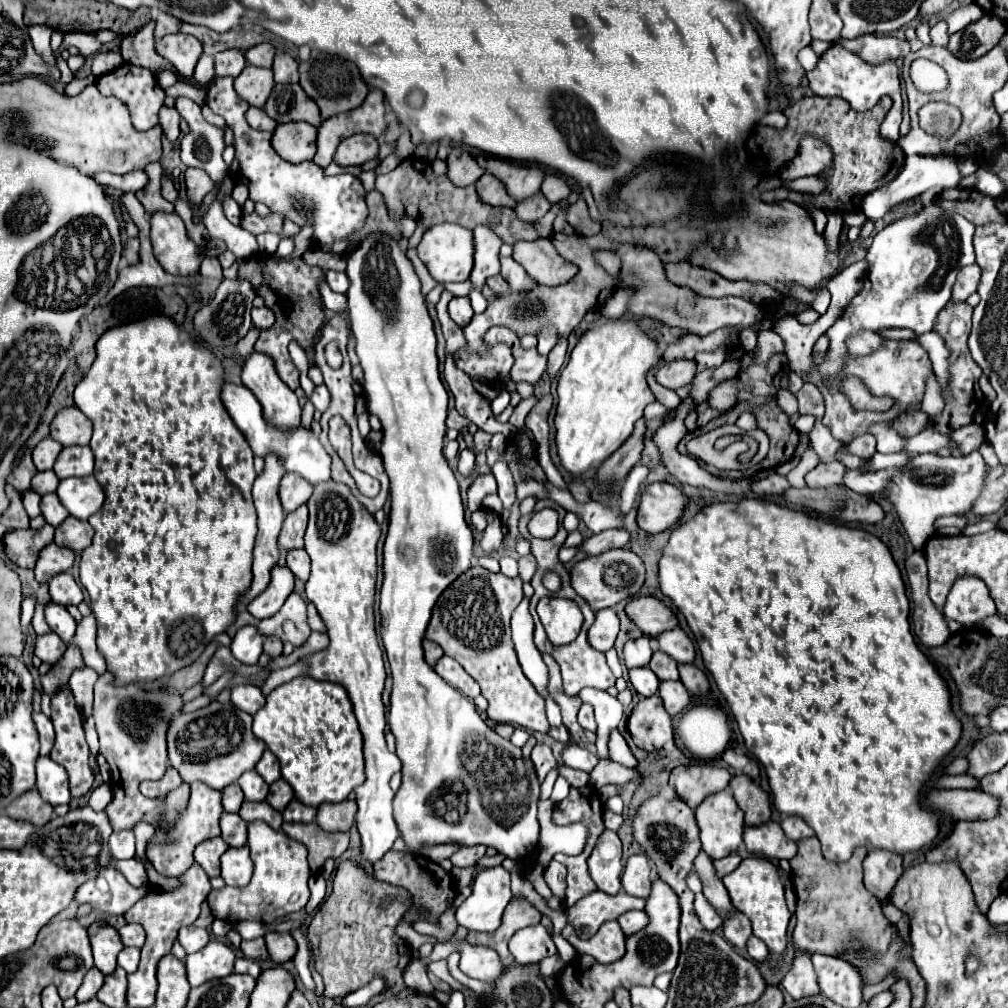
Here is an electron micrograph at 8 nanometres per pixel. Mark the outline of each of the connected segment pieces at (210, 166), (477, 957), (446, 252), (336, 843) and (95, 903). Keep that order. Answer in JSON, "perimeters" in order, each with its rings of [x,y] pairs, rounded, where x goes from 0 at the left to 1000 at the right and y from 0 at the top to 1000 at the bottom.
{"perimeters":[[[[175,96],[175,108],[188,124],[188,132],[183,134],[179,142],[181,160],[187,166],[202,168],[212,180],[212,189],[216,189],[220,178],[226,172],[226,166],[220,160],[220,150],[224,146],[222,132],[202,120],[202,116],[198,114],[198,106],[190,98]]],[[[460,934],[456,938],[456,961],[470,971],[482,973],[490,977],[492,969],[498,969],[502,959],[496,953],[496,947],[486,941],[486,939],[476,939],[476,938],[466,938]]],[[[450,221],[431,223],[421,231],[413,247],[415,247],[415,255],[421,259],[421,263],[425,265],[427,273],[433,279],[437,281],[462,279],[466,275],[466,269],[470,265],[470,235],[466,227],[450,223]]],[[[282,816],[280,824],[302,836],[306,842],[306,856],[310,866],[317,866],[323,852],[335,852],[345,840],[345,826],[323,826],[310,816]]],[[[105,860],[93,874],[87,874],[75,882],[73,894],[77,898],[89,896],[91,904],[123,908],[133,896],[143,892],[147,886],[147,878],[131,880],[113,860]]]]}

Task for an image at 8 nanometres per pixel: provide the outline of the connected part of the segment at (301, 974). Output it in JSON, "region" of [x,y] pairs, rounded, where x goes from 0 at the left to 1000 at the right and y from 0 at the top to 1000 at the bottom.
{"region":[[[292,922],[292,924],[290,924],[290,930],[294,932],[296,938],[294,947],[290,951],[295,962],[296,969],[306,982],[312,984],[313,974],[307,960],[309,943],[306,941],[306,934],[304,934],[304,928],[300,926],[300,922]]]}

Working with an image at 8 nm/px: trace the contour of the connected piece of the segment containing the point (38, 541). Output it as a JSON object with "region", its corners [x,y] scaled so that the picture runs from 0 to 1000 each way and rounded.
{"region":[[[44,521],[40,525],[18,525],[4,531],[4,547],[18,563],[34,564],[38,549],[54,537],[54,523]]]}

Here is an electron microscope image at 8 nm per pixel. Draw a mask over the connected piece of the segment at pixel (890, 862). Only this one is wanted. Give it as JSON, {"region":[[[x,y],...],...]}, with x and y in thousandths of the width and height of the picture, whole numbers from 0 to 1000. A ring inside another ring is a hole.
{"region":[[[865,842],[857,852],[857,878],[873,894],[879,894],[895,868],[895,850]]]}

